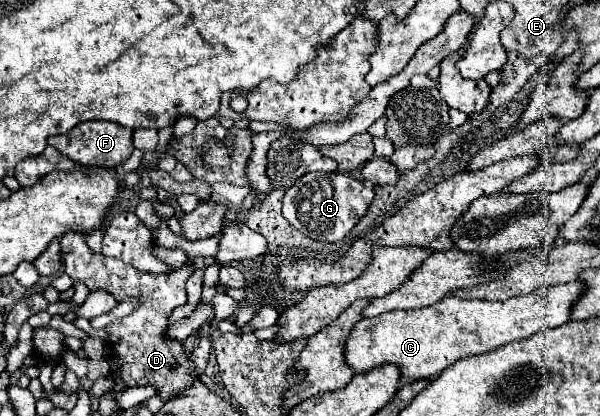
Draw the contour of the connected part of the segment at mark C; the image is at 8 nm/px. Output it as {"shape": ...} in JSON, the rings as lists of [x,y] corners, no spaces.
{"shape":[[[572,281],[566,285],[538,287],[528,295],[506,301],[444,297],[424,309],[386,311],[354,325],[344,347],[344,357],[354,373],[368,373],[386,363],[394,363],[402,379],[430,381],[458,359],[490,353],[506,343],[528,339],[542,329],[564,325],[570,319],[570,305],[578,299],[580,291],[582,283]]]}

